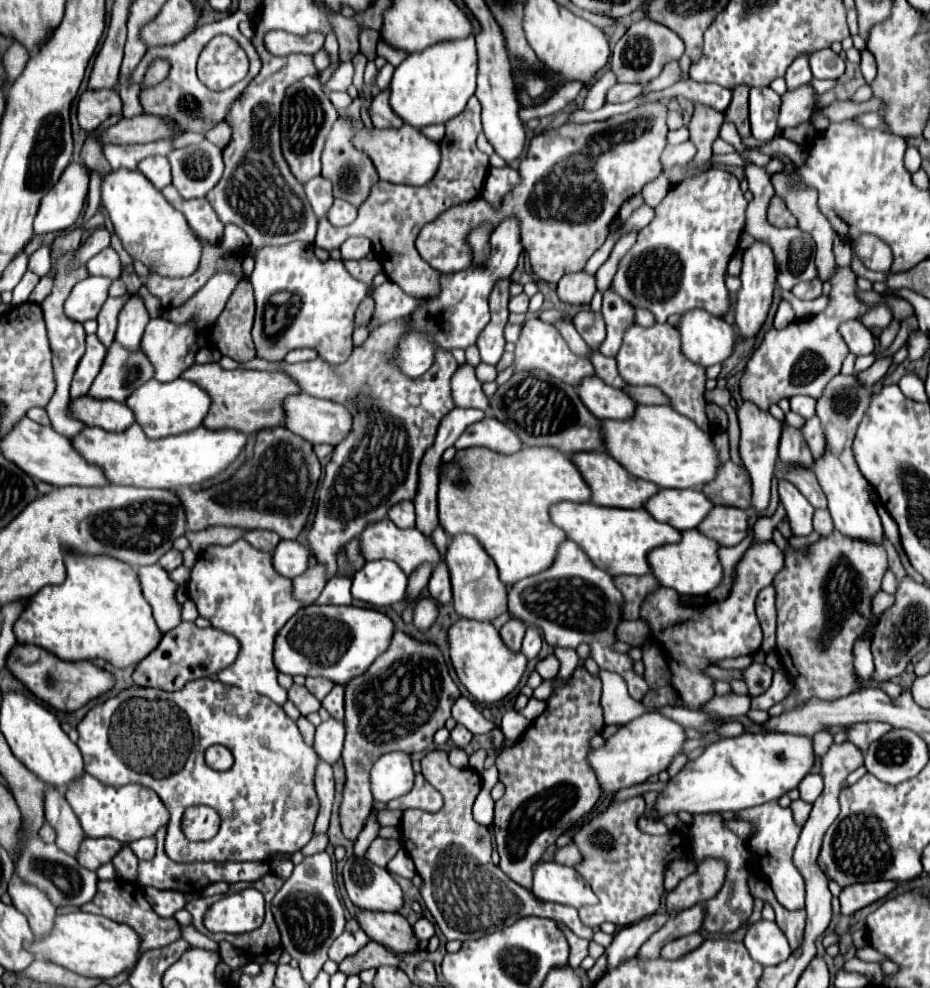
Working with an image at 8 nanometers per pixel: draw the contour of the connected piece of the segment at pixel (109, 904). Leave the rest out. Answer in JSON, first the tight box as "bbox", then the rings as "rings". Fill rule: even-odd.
{"bbox":[80,879,180,951],"rings":[[[110,879],[110,881],[98,881],[98,893],[96,897],[80,907],[86,913],[96,913],[96,915],[104,915],[116,923],[126,923],[130,925],[136,933],[140,933],[142,937],[142,951],[148,949],[156,949],[156,947],[166,947],[174,941],[178,941],[180,935],[180,925],[178,921],[170,921],[170,919],[162,919],[154,913],[154,909],[150,909],[150,903],[144,897],[144,889],[130,883],[130,881],[120,881],[120,879]]]}

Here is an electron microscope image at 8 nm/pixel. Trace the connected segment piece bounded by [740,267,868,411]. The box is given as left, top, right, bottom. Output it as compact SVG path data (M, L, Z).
M838 267L838 273L830 279L832 283L832 301L826 311L814 315L812 319L798 319L792 321L784 329L770 329L760 349L754 351L750 357L744 375L740 377L740 397L742 401L752 401L758 409L768 411L772 403L780 399L790 399L794 395L812 395L818 397L830 377L840 373L842 361L848 355L846 343L838 333L838 325L844 319L858 319L862 313L868 311L866 305L856 301L856 275L852 269Z

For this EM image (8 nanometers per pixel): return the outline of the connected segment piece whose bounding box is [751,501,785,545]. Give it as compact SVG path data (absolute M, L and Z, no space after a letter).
M779 502L778 508L775 514L770 517L758 518L754 524L754 537L751 541L751 545L754 543L766 543L766 541L772 540L774 526L780 523L785 517L785 510L781 503Z

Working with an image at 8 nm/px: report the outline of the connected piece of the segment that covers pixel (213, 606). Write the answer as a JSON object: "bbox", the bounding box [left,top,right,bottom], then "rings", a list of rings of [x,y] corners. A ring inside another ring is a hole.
{"bbox":[188,539,302,705],"rings":[[[238,539],[232,545],[210,545],[200,553],[196,565],[192,567],[192,577],[188,583],[188,597],[196,603],[200,617],[206,617],[212,623],[212,627],[222,629],[224,633],[230,633],[240,641],[240,655],[234,661],[234,665],[230,665],[228,671],[218,673],[218,679],[222,683],[236,685],[240,689],[258,691],[270,697],[278,705],[286,703],[286,689],[282,689],[276,681],[278,669],[272,663],[272,647],[274,647],[274,637],[280,631],[280,627],[302,607],[302,603],[294,599],[292,591],[294,591],[292,581],[278,575],[276,569],[272,567],[272,553],[254,549],[246,539]]]}

